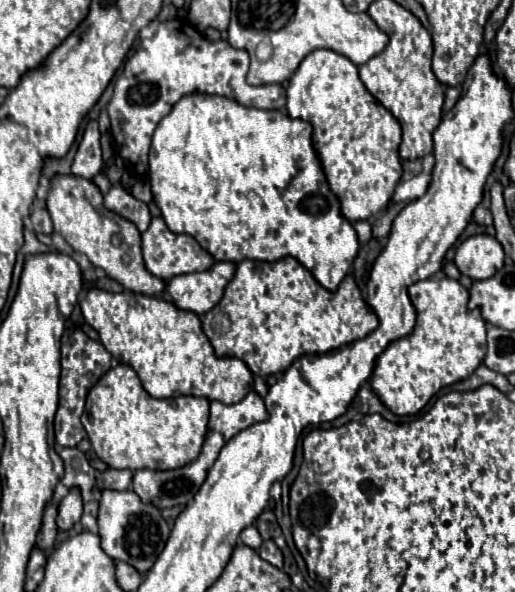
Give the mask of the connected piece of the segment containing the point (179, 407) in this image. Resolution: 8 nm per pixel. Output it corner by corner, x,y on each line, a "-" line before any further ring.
128,364
110,368
88,392
82,424
96,456
112,468
172,470
198,458
208,430
208,400
196,396
152,398

